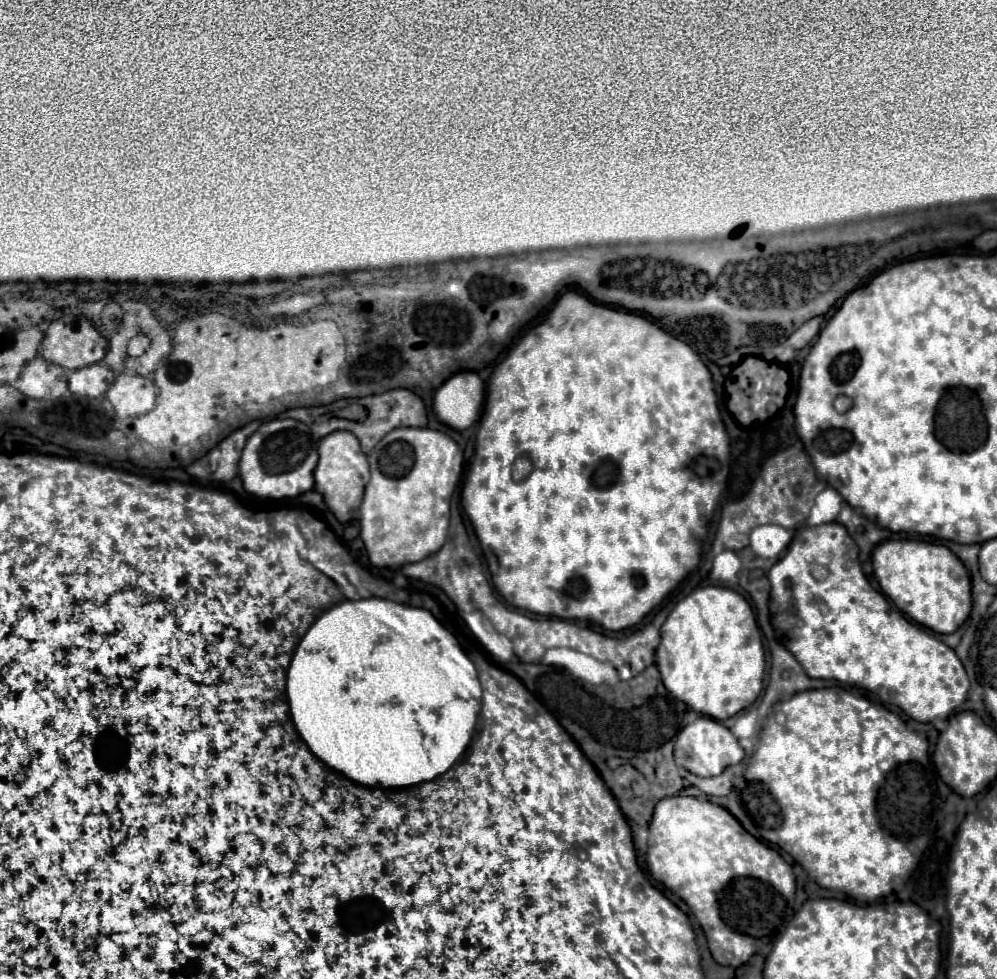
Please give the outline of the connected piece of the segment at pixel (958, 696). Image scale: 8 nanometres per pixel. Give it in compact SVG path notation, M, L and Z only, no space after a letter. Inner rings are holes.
M819 524L819 526L803 526L793 534L793 540L789 544L789 550L785 558L781 558L769 572L769 582L771 582L771 616L773 616L773 628L779 638L779 642L797 658L797 662L803 666L803 670L809 674L809 678L823 678L823 680L839 680L843 684L859 686L866 691L877 694L883 704L893 704L899 706L907 716L911 716L917 722L933 722L935 718L947 720L955 708L959 708L965 698L967 690L970 688L969 678L965 674L965 668L961 666L961 660L953 652L953 648L945 646L941 640L937 640L931 632L921 628L919 624L907 620L883 594L879 594L865 578L861 564L859 564L859 548L847 534L847 530L841 524Z

